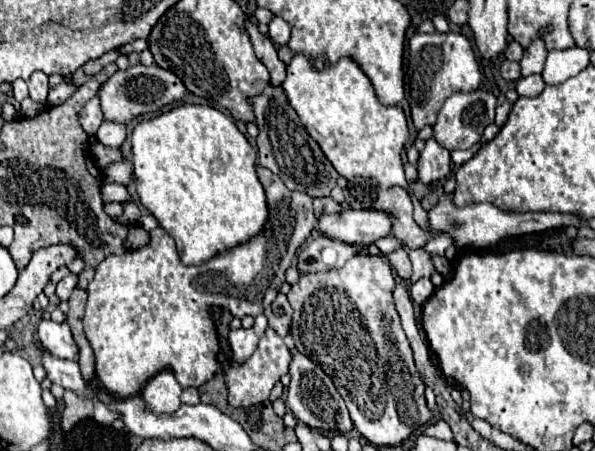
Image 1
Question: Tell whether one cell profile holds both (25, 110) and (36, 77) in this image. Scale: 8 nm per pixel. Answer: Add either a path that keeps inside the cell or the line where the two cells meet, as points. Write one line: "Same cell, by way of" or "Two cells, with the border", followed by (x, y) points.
Two cells, with the border (29, 97), (31, 97), (31, 100), (34, 100), (39, 104), (46, 105)

